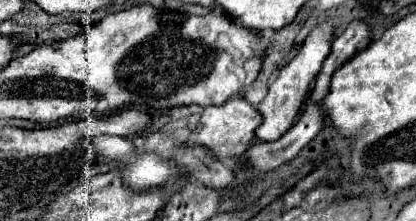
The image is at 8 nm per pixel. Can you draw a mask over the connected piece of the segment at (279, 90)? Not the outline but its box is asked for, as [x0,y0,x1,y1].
[257,18,335,142]

